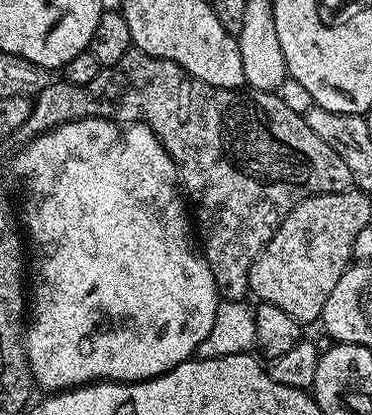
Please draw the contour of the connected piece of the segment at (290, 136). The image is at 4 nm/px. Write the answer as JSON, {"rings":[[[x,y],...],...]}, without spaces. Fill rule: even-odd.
{"rings":[[[135,47],[122,55],[118,63],[103,66],[90,83],[75,85],[63,79],[53,80],[41,93],[35,94],[30,119],[22,123],[18,137],[27,143],[39,133],[67,121],[76,121],[80,117],[108,117],[108,109],[129,109],[132,113],[140,113],[139,120],[152,128],[154,135],[164,144],[164,150],[172,156],[179,184],[194,210],[198,241],[216,280],[216,292],[225,301],[244,301],[249,296],[250,267],[290,210],[319,193],[345,193],[353,188],[346,159],[342,159],[326,139],[318,139],[318,135],[310,131],[304,116],[290,111],[275,92],[214,87],[191,77],[178,67],[178,63],[146,55]]]}

